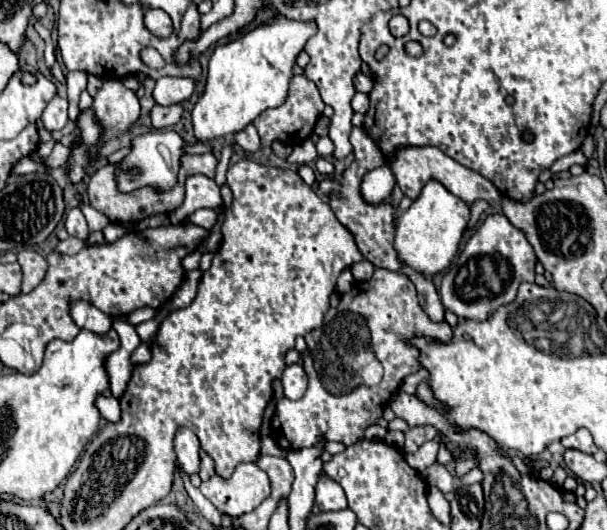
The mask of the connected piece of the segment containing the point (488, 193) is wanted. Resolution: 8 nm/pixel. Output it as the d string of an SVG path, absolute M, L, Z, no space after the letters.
M405 147L403 151L399 151L399 155L395 157L395 163L387 163L391 167L391 171L395 173L397 185L401 187L401 191L409 197L409 199L417 199L421 189L429 183L429 181L439 181L447 191L451 191L453 195L461 197L469 207L477 201L477 199L485 199L485 201L499 201L501 193L495 189L495 185L491 181L487 181L483 175L463 167L461 163L457 163L455 159L451 159L449 155L445 155L443 151L439 151L437 147Z

